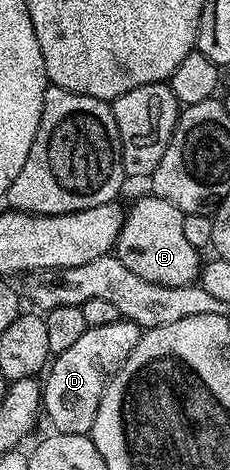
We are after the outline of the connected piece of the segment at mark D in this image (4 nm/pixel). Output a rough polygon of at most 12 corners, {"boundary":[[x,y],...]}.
{"boundary":[[125,320],[88,326],[49,363],[44,418],[90,433],[115,365],[142,339]]}

